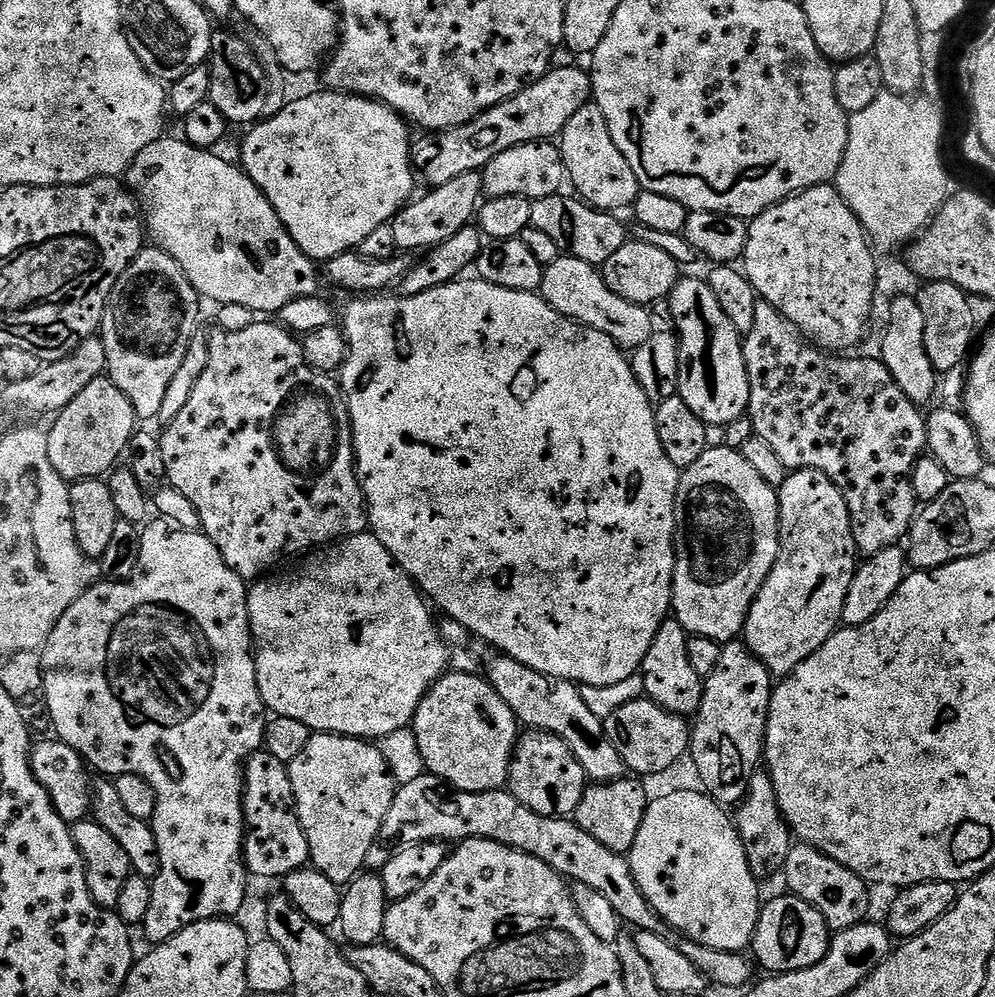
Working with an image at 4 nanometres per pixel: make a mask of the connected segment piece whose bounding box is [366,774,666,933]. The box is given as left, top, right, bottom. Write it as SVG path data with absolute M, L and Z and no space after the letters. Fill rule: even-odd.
M431 774L399 785L390 806L390 814L386 814L382 822L380 839L370 846L370 854L366 854L366 865L372 870L384 869L390 855L388 843L403 846L421 844L427 840L459 842L474 838L502 842L502 846L522 850L546 862L546 866L569 881L594 886L594 890L598 890L598 894L604 895L610 901L610 906L614 906L621 921L633 929L641 932L665 931L664 920L642 894L632 867L628 865L627 855L606 850L598 838L590 838L586 830L579 828L575 819L534 814L534 810L522 806L522 802L518 802L518 798L514 798L507 790L460 792Z

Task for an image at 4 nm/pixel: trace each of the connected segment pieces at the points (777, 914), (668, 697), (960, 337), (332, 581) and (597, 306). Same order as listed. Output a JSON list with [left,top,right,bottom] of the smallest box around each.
[[751,894,830,974],[639,619,704,718],[915,280,978,373],[248,530,450,742],[539,254,654,350]]

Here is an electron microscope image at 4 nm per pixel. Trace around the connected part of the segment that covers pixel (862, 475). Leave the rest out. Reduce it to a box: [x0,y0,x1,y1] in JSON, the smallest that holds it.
[743,299,928,558]

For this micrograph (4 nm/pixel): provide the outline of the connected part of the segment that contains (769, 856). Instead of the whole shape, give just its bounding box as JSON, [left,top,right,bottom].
[734,770,794,882]

